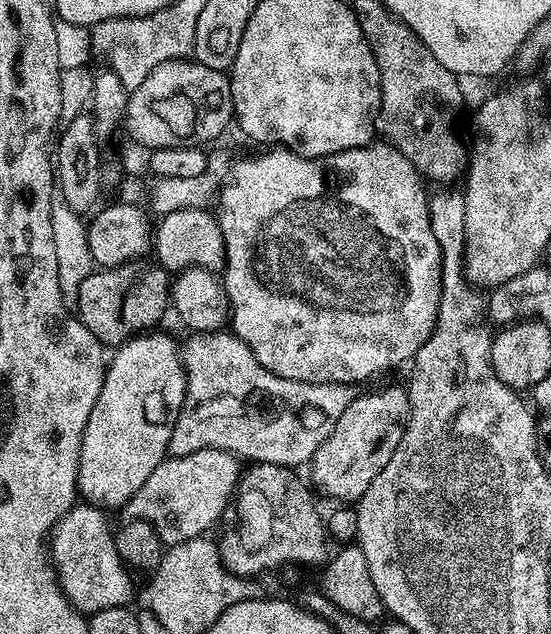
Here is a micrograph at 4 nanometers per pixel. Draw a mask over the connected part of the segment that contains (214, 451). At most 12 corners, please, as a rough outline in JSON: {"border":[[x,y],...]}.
{"border":[[231,451],[166,457],[128,511],[163,544],[205,536],[240,480]]}

